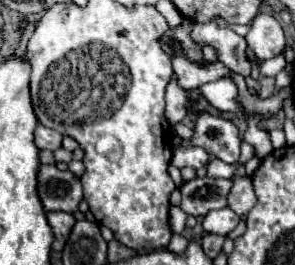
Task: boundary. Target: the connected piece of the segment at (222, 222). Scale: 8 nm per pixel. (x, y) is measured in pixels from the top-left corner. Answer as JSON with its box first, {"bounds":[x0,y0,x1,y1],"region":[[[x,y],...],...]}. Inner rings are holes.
{"bounds":[204,208,240,236],"region":[[[220,208],[220,210],[210,210],[204,216],[204,230],[210,234],[220,234],[226,236],[232,232],[240,222],[240,216],[234,214],[230,208]]]}

